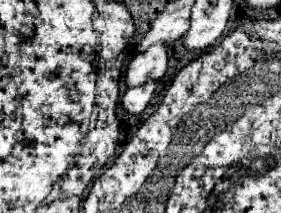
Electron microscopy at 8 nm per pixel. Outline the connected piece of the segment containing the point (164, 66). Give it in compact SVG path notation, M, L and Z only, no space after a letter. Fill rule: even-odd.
M158 42L150 46L142 54L134 54L128 70L126 70L126 82L128 86L144 84L146 80L160 80L168 70L168 50L166 44Z

